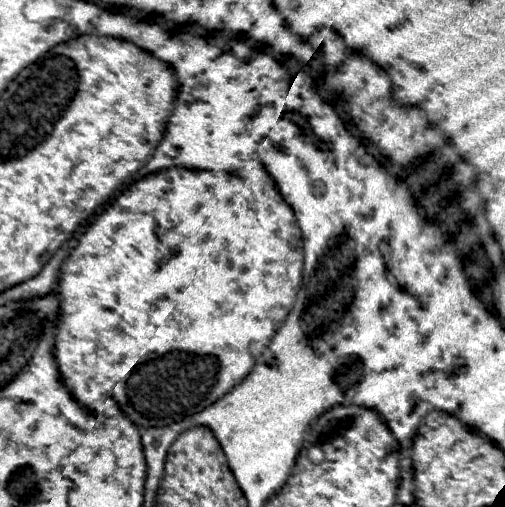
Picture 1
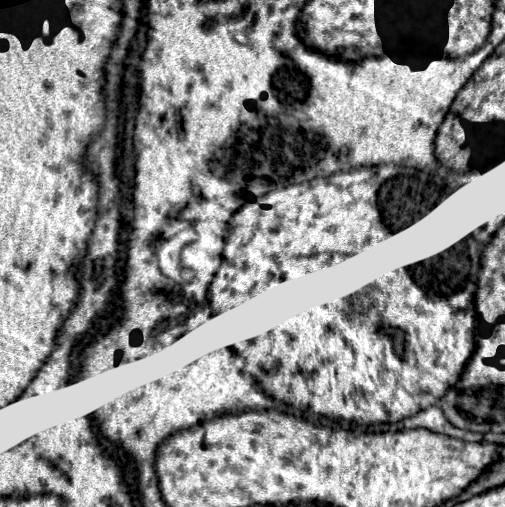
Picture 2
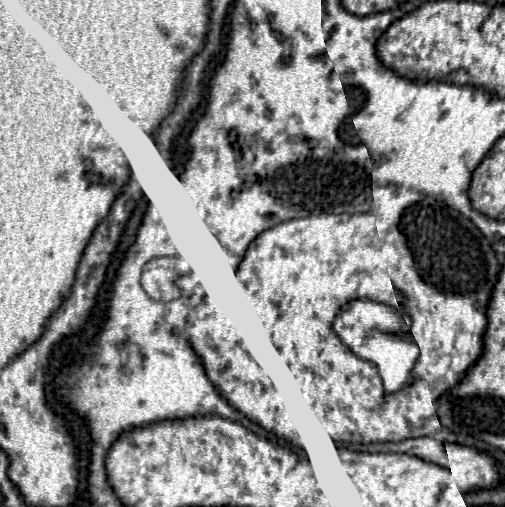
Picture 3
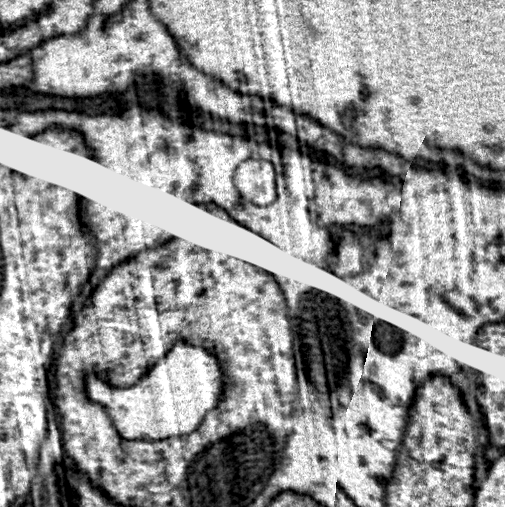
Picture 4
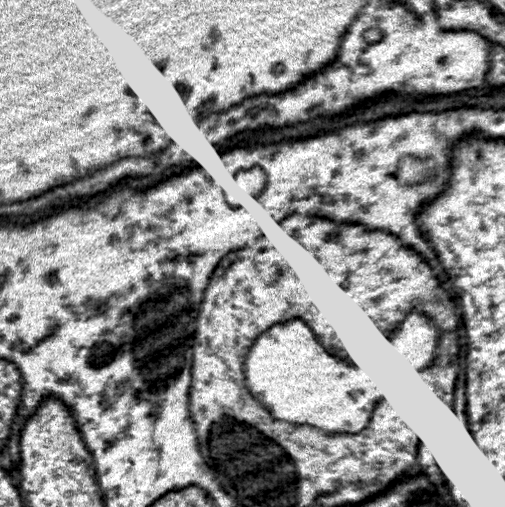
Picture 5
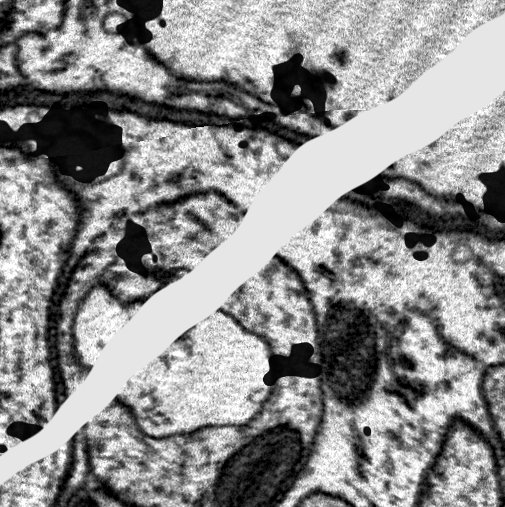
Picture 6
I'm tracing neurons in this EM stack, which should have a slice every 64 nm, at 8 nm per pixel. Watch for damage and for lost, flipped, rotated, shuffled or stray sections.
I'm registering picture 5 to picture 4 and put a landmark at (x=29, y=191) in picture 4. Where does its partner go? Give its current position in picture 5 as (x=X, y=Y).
(x=485, y=149)

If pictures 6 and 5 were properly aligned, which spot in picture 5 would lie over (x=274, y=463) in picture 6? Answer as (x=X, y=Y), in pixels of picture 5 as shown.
(x=236, y=463)

